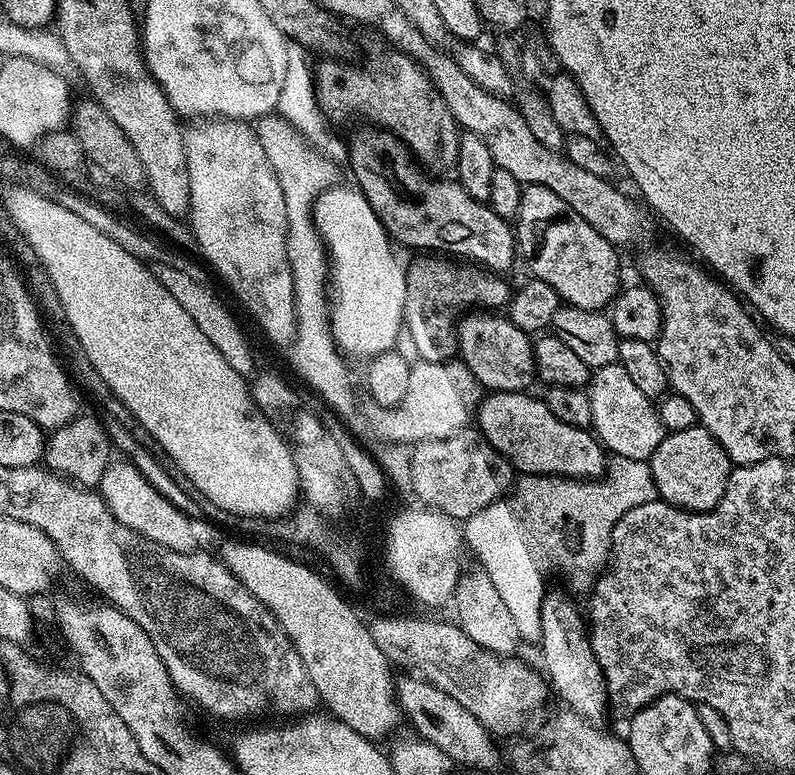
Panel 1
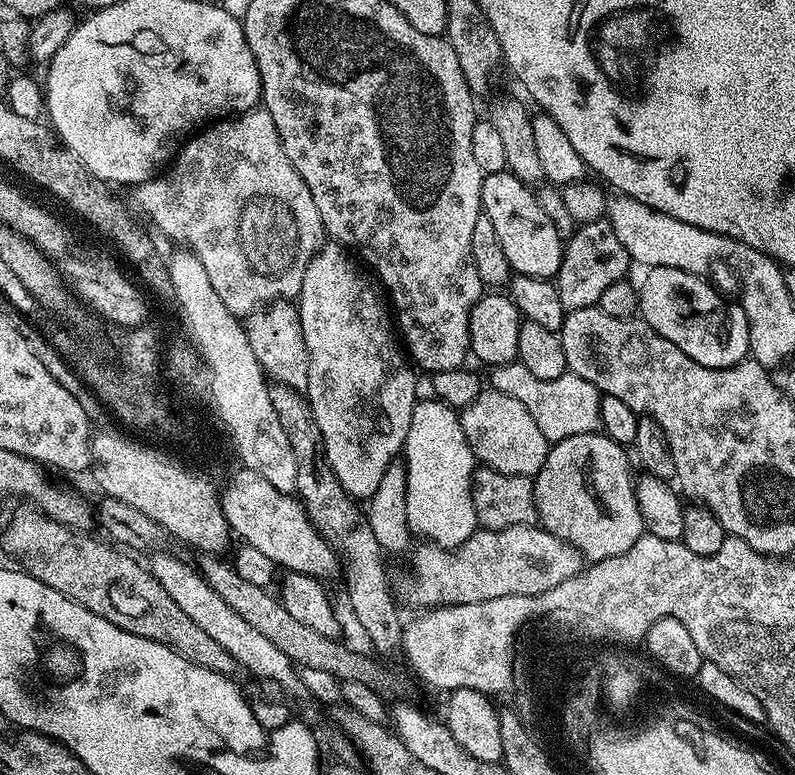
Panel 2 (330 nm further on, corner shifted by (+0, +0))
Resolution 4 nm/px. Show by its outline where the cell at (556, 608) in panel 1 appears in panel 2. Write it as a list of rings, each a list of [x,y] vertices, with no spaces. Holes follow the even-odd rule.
[[[603,431],[574,434],[574,438],[555,441],[548,449],[546,462],[542,462],[542,470],[538,470],[532,482],[539,527],[577,548],[585,558],[626,554],[646,532],[644,515],[636,497],[638,480],[635,475],[632,477],[632,464],[634,466],[629,449],[605,436]]]

